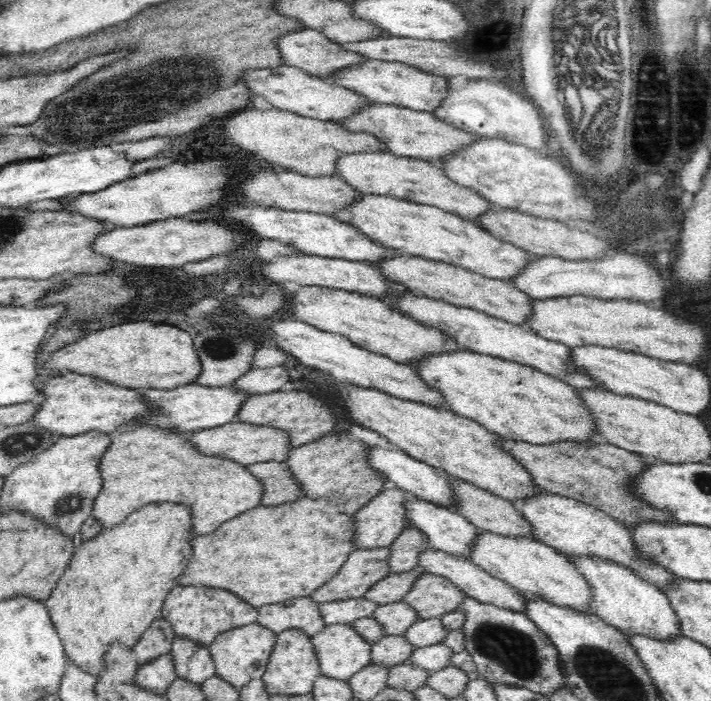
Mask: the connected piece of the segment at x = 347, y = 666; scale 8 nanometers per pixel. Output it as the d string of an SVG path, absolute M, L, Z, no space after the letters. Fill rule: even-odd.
M351 623L325 626L310 641L324 676L348 680L371 664L372 643L354 630Z

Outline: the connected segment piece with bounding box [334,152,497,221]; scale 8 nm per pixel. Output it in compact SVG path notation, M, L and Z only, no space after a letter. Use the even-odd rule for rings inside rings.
M390 152L346 154L338 158L334 175L342 177L346 183L363 194L382 194L398 200L432 205L446 212L456 213L469 221L497 208L474 189L450 179L437 163L426 159L402 157Z

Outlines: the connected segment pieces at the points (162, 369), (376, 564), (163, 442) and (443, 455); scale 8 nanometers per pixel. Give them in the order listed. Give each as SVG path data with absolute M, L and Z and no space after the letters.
M155 318L152 321L122 324L92 332L78 342L44 357L41 364L54 370L70 368L75 373L94 376L107 383L131 389L170 390L192 383L202 372L193 343L187 331Z
M390 547L356 549L342 564L338 574L330 578L310 597L320 603L347 598L360 598L390 573Z
M140 425L114 435L100 460L102 490L94 500L92 514L102 530L120 524L129 514L150 502L178 502L192 508L194 536L214 532L222 522L260 506L262 481L246 466L228 458L204 454L192 443L188 431L172 431Z
M337 382L337 389L354 424L378 432L412 458L506 500L526 500L541 492L538 486L534 485L534 477L530 476L528 469L502 449L501 436L489 431L479 422L445 408L396 398L381 390L351 383Z

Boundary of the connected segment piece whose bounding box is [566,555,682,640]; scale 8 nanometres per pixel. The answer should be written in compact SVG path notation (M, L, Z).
M569 555L566 557L578 567L586 582L590 583L592 589L590 612L604 622L610 623L610 626L615 626L626 634L641 634L648 638L661 638L661 640L674 640L676 636L682 634L678 615L666 593L642 580L633 570L605 558Z

